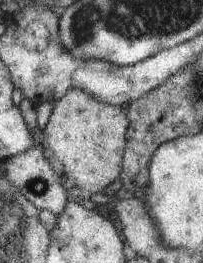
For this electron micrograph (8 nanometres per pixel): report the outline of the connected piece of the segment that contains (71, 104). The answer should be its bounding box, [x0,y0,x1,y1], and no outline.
[43,88,130,195]

